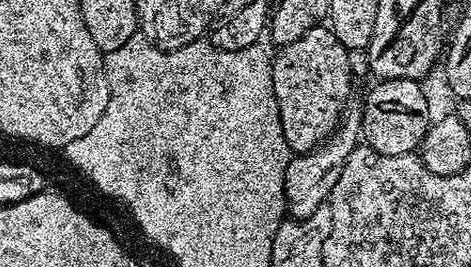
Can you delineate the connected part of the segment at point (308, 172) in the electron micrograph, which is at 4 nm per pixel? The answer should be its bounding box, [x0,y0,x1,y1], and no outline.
[285,105,363,219]

